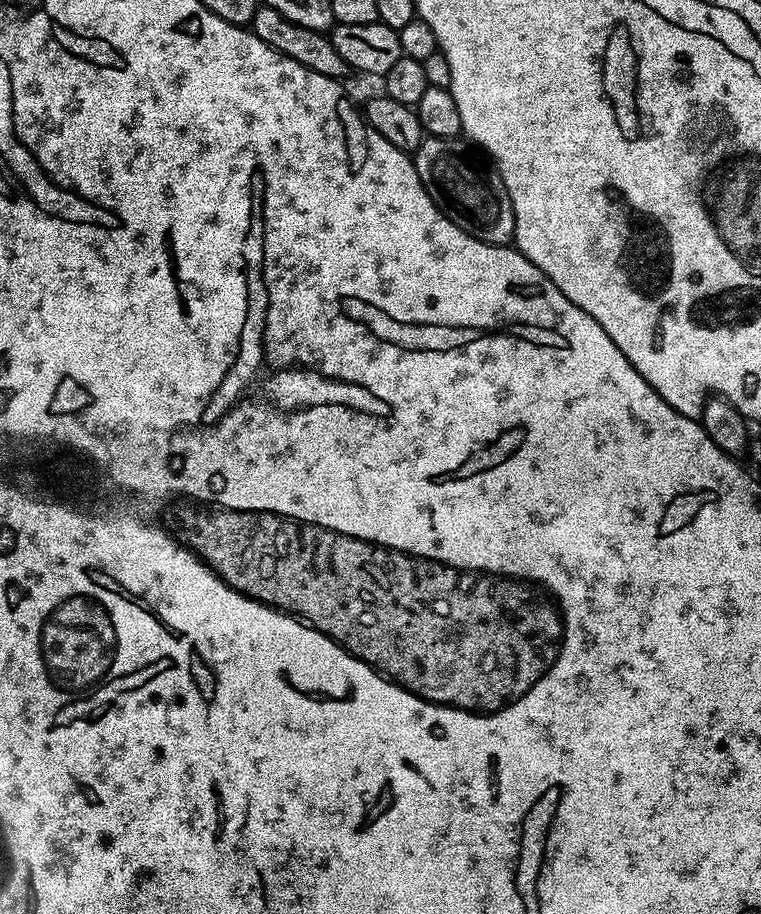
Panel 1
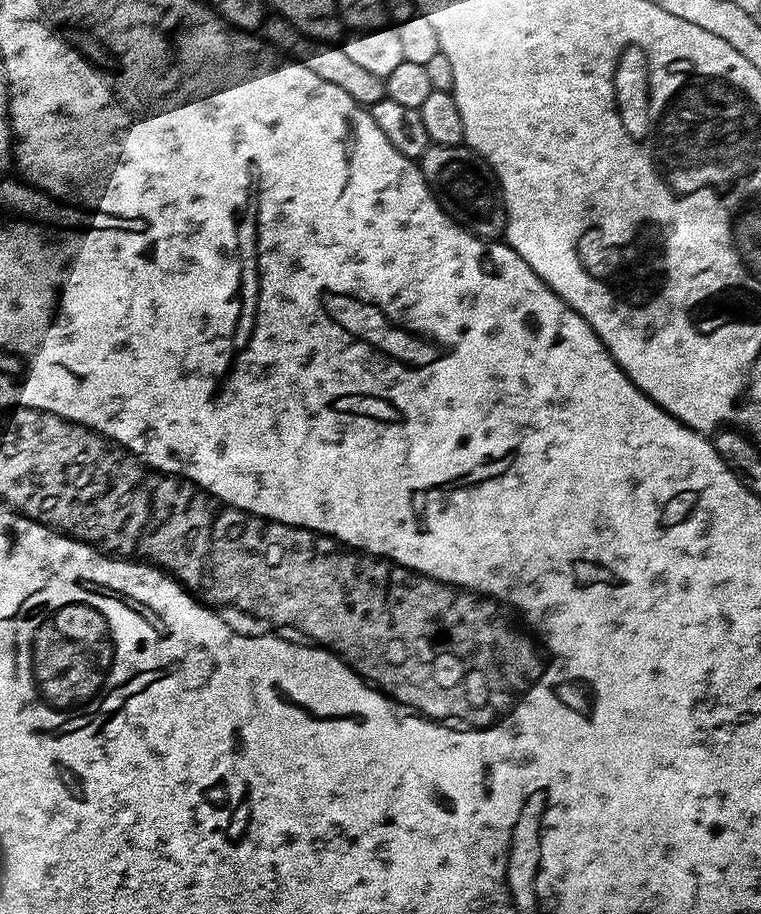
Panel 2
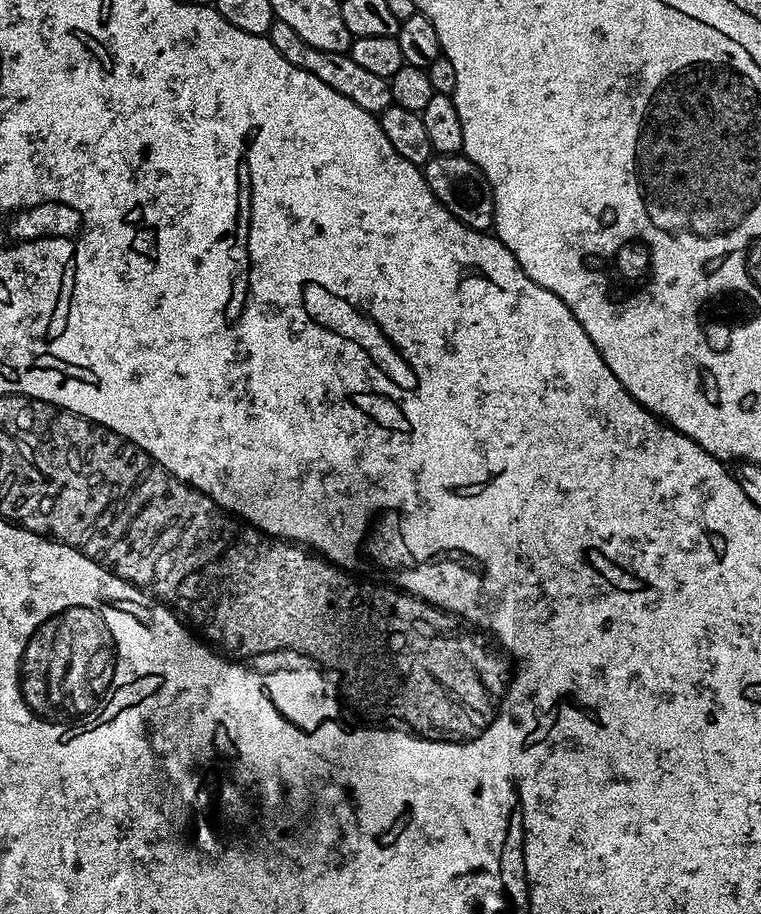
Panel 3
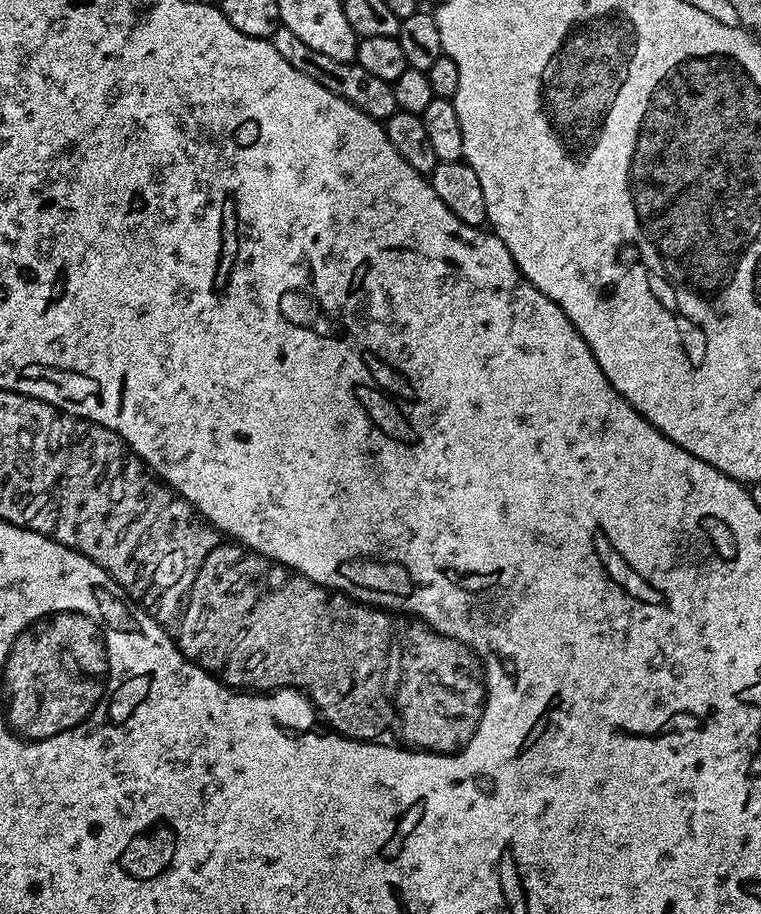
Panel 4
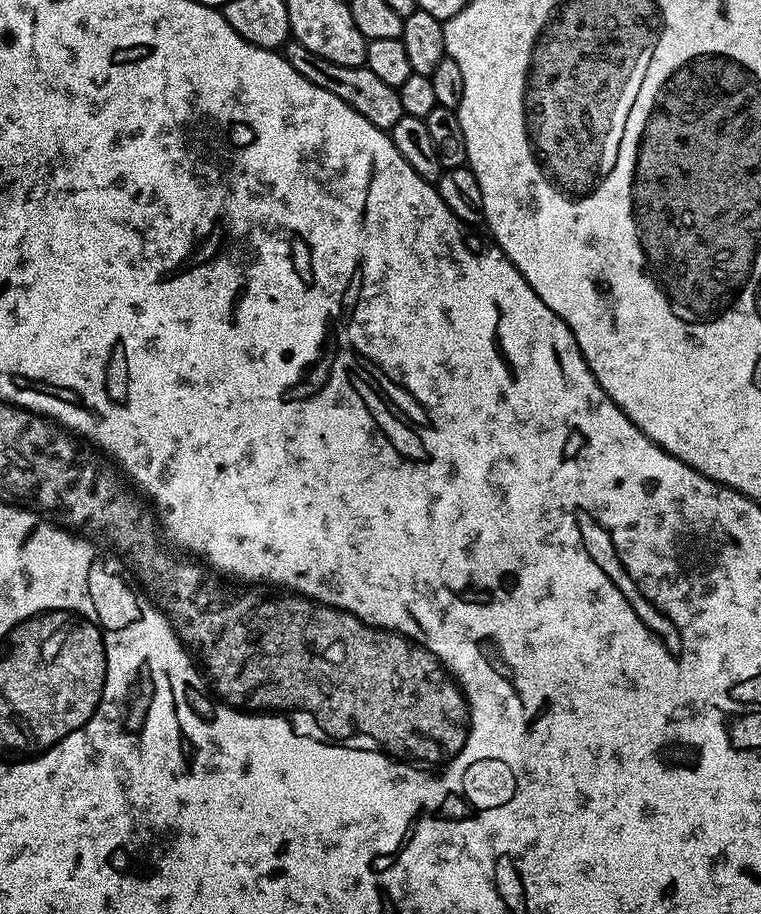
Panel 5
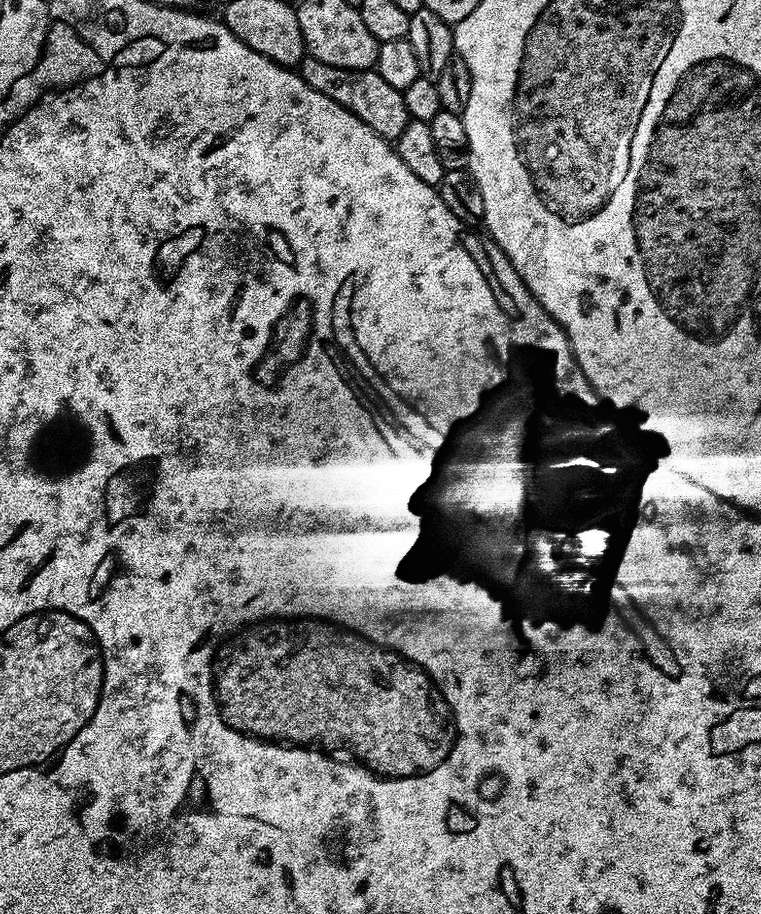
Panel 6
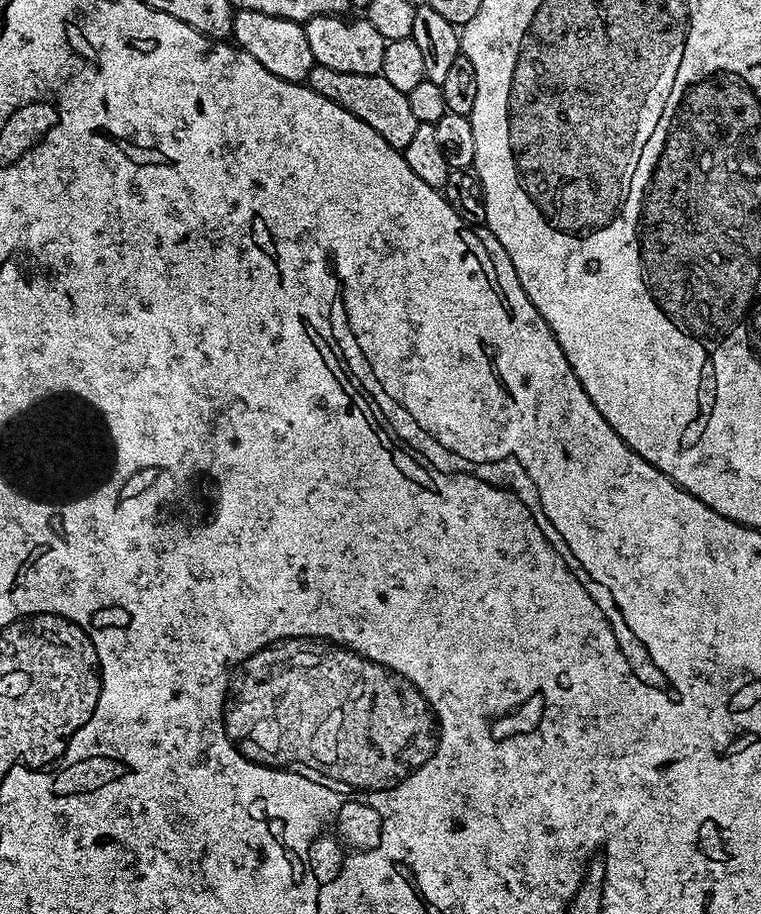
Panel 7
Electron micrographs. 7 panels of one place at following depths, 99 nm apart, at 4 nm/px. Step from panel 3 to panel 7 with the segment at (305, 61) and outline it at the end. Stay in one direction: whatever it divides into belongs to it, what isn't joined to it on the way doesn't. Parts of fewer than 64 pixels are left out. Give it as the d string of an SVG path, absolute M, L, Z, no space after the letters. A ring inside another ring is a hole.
M316 63L310 70L306 84L314 90L314 94L322 94L322 98L330 98L334 106L342 106L342 110L366 122L366 126L370 126L370 130L386 138L386 142L392 148L402 150L414 139L414 130L418 130L420 123L418 118L414 118L408 94L398 90L391 82L386 82L384 76L346 74L342 70L330 70L330 66Z

